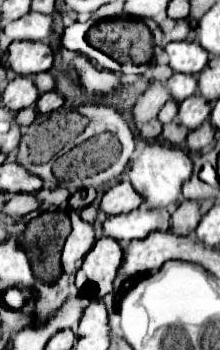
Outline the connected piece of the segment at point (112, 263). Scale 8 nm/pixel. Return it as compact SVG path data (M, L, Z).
M99 238L77 272L77 288L103 298L113 290L117 270L123 262L123 248L113 238Z

